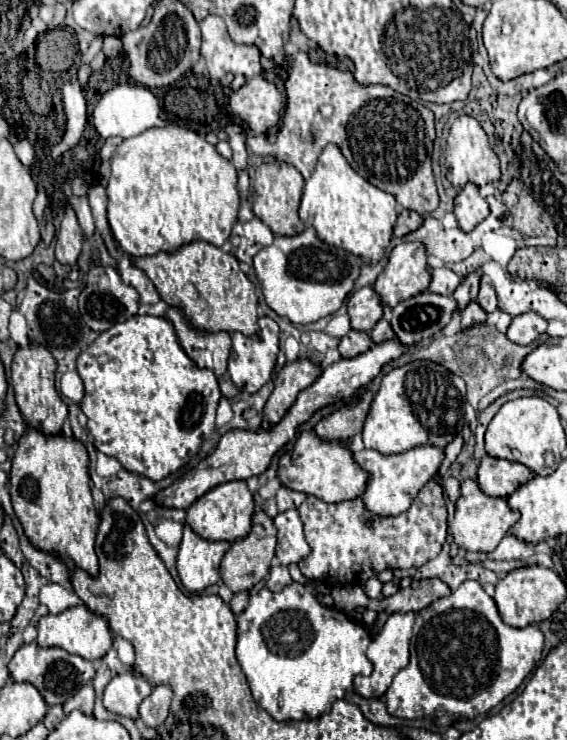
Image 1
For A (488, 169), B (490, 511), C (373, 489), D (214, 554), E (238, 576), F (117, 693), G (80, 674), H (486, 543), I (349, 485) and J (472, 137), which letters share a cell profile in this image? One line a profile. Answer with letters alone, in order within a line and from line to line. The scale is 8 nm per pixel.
A J
B H
C
D
E
F
G
I

